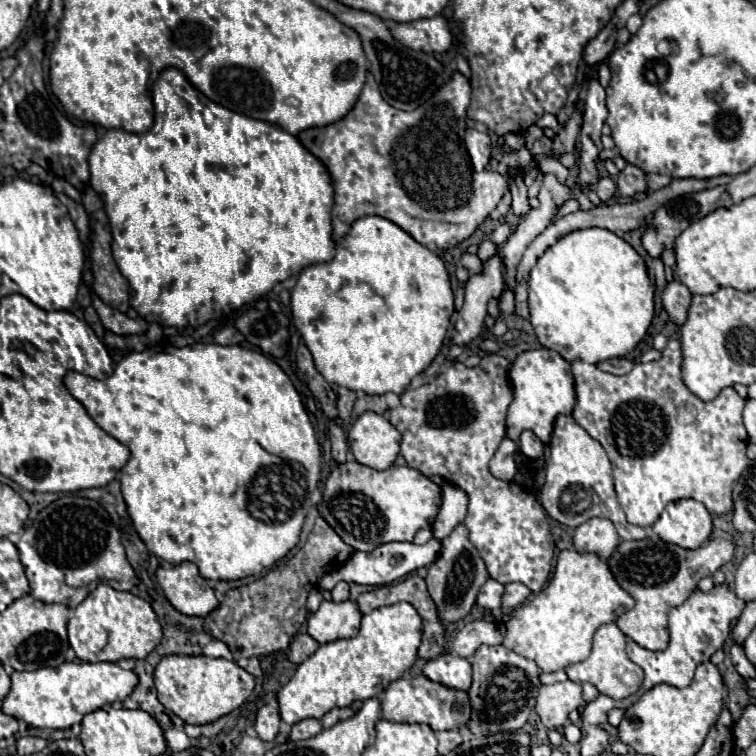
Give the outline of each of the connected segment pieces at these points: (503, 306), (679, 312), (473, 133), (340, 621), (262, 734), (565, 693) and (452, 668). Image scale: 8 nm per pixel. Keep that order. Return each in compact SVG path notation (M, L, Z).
M504 289L502 295L500 295L500 311L504 315L512 315L514 313L514 293Z
M676 279L666 283L666 289L662 293L662 303L664 303L664 309L668 311L670 319L676 325L684 323L690 301L692 301L692 295L690 295L690 291L688 291L688 287L684 283L680 283Z
M466 129L464 143L466 143L468 155L472 159L474 171L484 171L488 161L490 161L490 153L492 153L492 139L490 139L490 135L486 131Z
M346 599L340 603L322 601L320 609L308 617L308 633L318 643L356 637L360 629L360 609L356 601Z
M264 705L256 717L258 737L262 741L274 741L274 737L278 735L278 725L280 725L280 711L272 705Z
M570 679L542 685L536 697L536 713L548 729L558 729L568 723L568 713L584 705L582 687Z
M444 653L436 659L430 659L422 673L430 679L430 681L436 681L444 687L450 687L450 689L462 689L462 691L468 691L470 683L472 683L472 667L470 667L470 661L456 655L456 653Z

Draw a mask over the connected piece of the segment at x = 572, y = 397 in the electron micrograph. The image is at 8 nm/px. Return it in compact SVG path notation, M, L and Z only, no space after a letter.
M532 349L520 353L512 365L510 365L510 385L512 385L512 403L508 407L506 417L506 437L518 441L520 433L530 429L534 431L542 441L548 443L554 419L558 413L572 413L572 407L576 403L576 391L574 391L574 377L572 369L566 359L562 359L552 349Z

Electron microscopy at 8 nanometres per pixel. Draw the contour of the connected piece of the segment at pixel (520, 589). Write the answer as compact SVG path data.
M508 583L504 589L504 595L502 595L502 607L508 607L508 609L518 607L530 597L530 593L532 591L522 583Z

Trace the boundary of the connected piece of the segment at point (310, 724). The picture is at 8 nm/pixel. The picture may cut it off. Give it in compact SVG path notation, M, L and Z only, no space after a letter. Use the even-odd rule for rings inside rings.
M304 719L300 723L292 725L290 731L290 739L292 741L302 741L302 739L310 739L312 735L318 735L322 731L322 725L318 723L318 719Z

